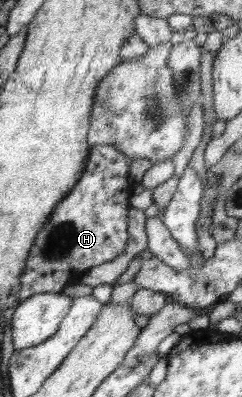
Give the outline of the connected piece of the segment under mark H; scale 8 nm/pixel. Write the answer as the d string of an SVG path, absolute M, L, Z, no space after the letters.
M93 145L91 147L91 153L88 155L87 165L84 167L84 173L81 174L80 181L76 183L76 186L68 193L69 199L65 199L65 203L61 203L61 207L56 207L57 211L53 210L53 219L49 218L45 224L45 231L41 231L41 235L37 235L36 242L33 243L32 249L29 250L27 266L24 268L23 278L20 285L20 301L36 295L37 293L61 293L61 287L65 287L73 277L79 277L81 273L79 271L87 271L91 267L97 267L97 265L103 265L103 263L109 263L109 261L117 260L119 255L123 253L125 247L127 247L127 241L129 241L128 231L128 209L129 207L129 165L131 165L131 158L125 155L120 148L114 145Z

